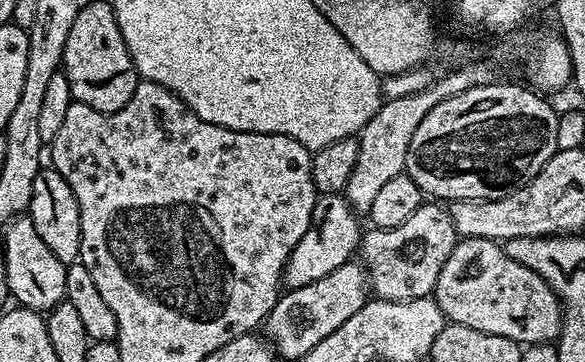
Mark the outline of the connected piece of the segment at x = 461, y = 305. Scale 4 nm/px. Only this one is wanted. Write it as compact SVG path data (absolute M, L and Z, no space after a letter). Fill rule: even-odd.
M462 239L451 249L447 265L439 273L435 298L446 320L483 333L495 333L511 341L528 345L530 343L553 343L561 334L561 300L557 294L527 265L515 261L505 252L504 246L495 239Z

